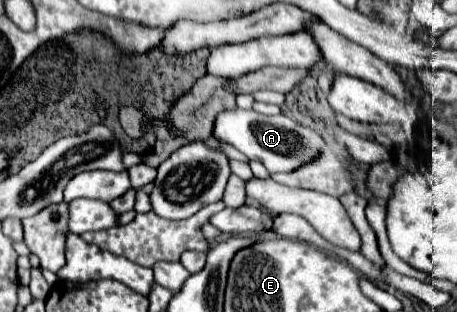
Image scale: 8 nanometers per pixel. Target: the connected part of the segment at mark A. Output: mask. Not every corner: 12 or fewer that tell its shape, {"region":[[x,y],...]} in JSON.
{"region":[[222,111],[214,135],[270,173],[294,171],[324,141],[286,115]]}

